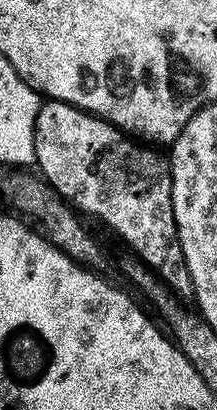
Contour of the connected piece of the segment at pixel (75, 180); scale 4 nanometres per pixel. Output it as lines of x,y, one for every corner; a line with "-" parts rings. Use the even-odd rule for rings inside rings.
46,99
35,118
33,159
36,167
41,167
39,172
46,185
54,188
78,213
94,216
99,223
106,224
125,243
124,247
136,254
164,284
178,296
189,298
193,296
193,283
175,226
169,162
153,148
156,147
138,142
109,121
62,100

